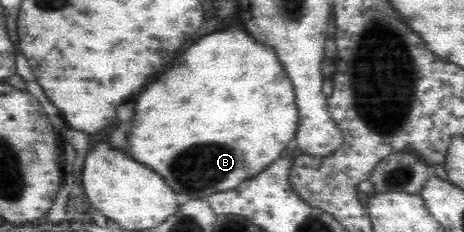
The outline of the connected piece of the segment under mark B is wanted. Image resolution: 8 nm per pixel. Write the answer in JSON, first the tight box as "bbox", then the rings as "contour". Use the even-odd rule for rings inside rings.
{"bbox":[129,22,298,199],"contour":[[[239,22],[231,24],[223,32],[213,32],[209,36],[199,38],[193,46],[189,46],[171,66],[167,74],[159,78],[159,82],[147,86],[147,90],[137,98],[137,112],[133,118],[133,128],[131,128],[131,148],[129,155],[139,163],[145,164],[156,174],[165,179],[174,191],[185,193],[192,199],[207,199],[209,195],[215,195],[217,191],[231,191],[232,188],[239,186],[244,180],[251,179],[253,176],[260,175],[270,164],[276,162],[277,158],[283,157],[283,152],[287,151],[287,145],[296,136],[298,126],[297,101],[294,98],[293,83],[289,82],[289,75],[285,74],[285,67],[281,66],[281,61],[277,59],[277,52],[273,47],[265,47],[263,43],[257,43],[244,26]]]}

